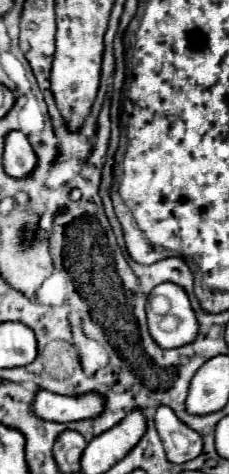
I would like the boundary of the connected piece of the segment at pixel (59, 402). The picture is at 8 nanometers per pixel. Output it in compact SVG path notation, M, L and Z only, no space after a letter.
M37 390L31 402L31 412L37 418L51 422L73 422L83 418L93 418L101 414L103 398L99 394L85 396L61 396L49 390Z

